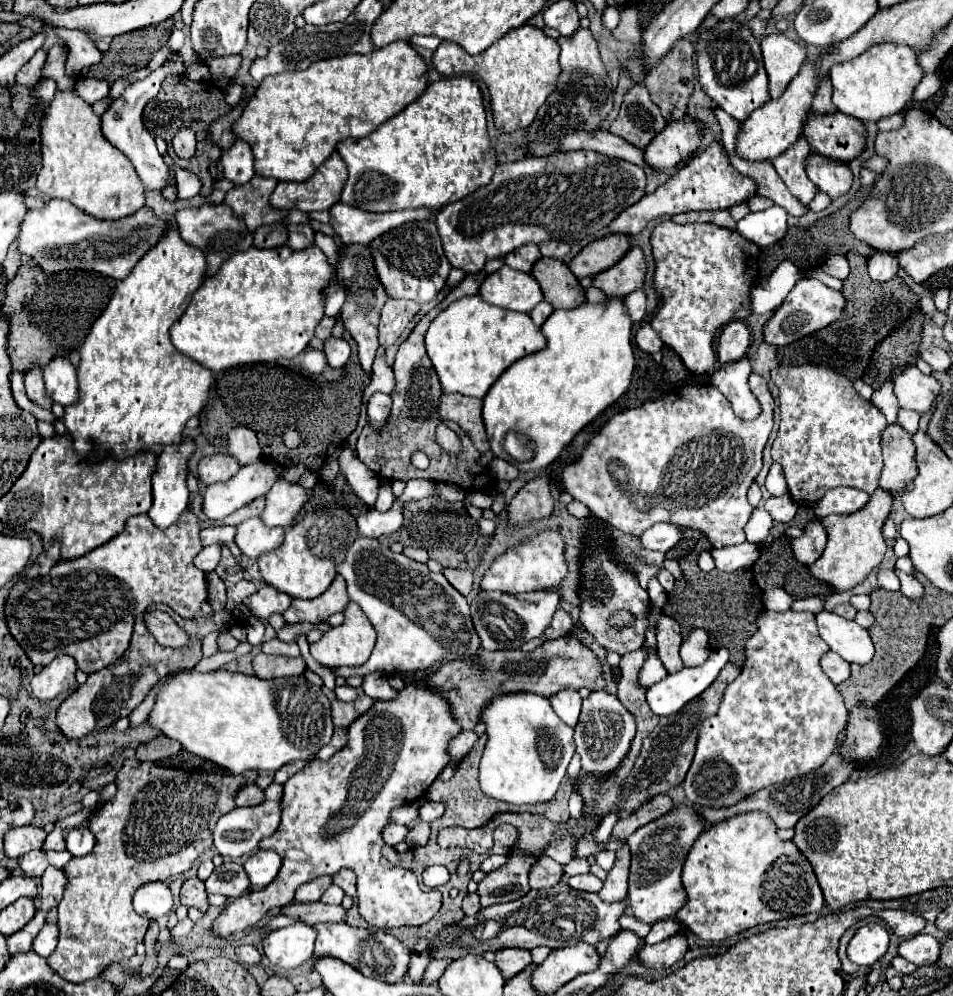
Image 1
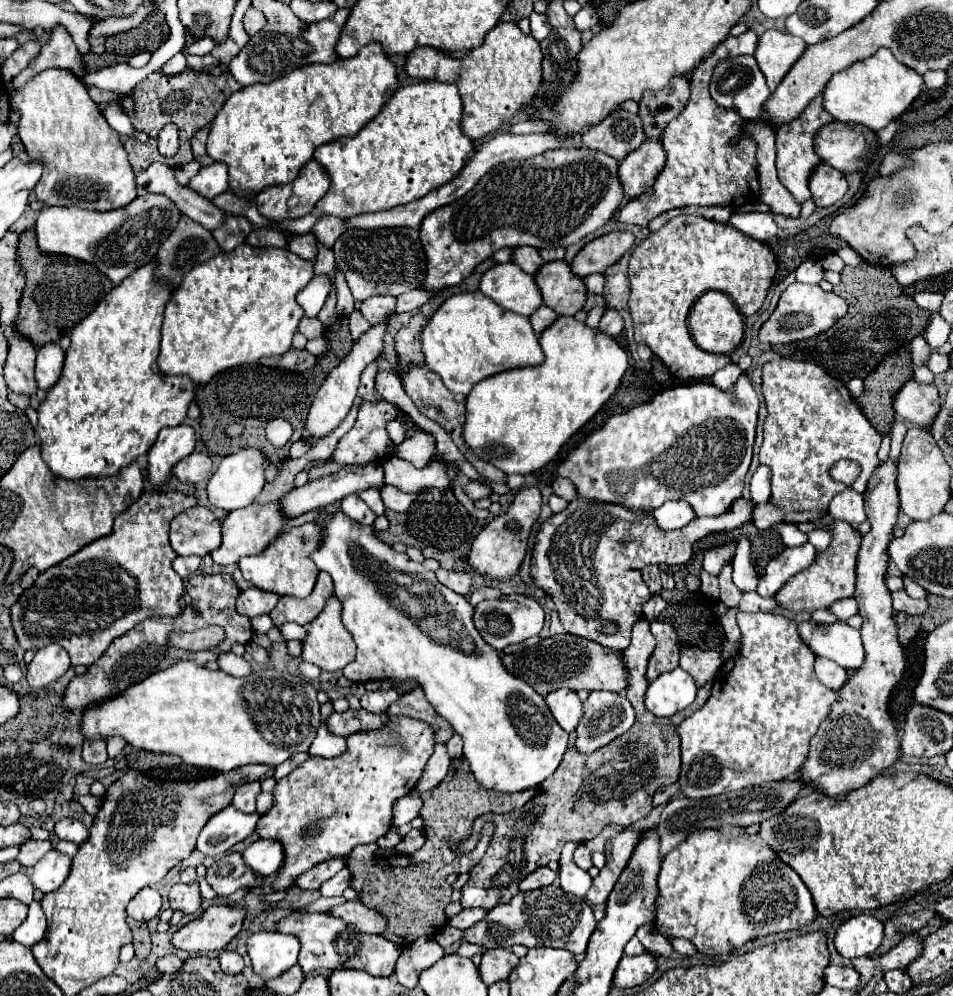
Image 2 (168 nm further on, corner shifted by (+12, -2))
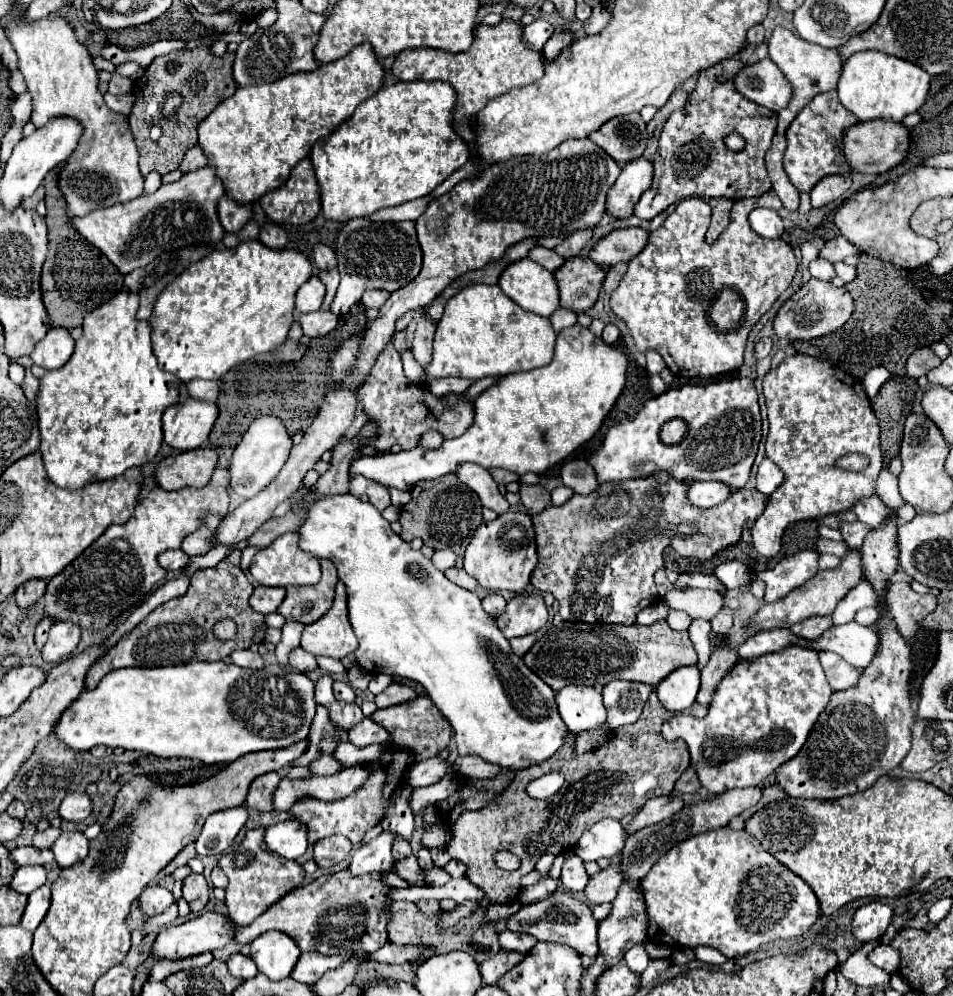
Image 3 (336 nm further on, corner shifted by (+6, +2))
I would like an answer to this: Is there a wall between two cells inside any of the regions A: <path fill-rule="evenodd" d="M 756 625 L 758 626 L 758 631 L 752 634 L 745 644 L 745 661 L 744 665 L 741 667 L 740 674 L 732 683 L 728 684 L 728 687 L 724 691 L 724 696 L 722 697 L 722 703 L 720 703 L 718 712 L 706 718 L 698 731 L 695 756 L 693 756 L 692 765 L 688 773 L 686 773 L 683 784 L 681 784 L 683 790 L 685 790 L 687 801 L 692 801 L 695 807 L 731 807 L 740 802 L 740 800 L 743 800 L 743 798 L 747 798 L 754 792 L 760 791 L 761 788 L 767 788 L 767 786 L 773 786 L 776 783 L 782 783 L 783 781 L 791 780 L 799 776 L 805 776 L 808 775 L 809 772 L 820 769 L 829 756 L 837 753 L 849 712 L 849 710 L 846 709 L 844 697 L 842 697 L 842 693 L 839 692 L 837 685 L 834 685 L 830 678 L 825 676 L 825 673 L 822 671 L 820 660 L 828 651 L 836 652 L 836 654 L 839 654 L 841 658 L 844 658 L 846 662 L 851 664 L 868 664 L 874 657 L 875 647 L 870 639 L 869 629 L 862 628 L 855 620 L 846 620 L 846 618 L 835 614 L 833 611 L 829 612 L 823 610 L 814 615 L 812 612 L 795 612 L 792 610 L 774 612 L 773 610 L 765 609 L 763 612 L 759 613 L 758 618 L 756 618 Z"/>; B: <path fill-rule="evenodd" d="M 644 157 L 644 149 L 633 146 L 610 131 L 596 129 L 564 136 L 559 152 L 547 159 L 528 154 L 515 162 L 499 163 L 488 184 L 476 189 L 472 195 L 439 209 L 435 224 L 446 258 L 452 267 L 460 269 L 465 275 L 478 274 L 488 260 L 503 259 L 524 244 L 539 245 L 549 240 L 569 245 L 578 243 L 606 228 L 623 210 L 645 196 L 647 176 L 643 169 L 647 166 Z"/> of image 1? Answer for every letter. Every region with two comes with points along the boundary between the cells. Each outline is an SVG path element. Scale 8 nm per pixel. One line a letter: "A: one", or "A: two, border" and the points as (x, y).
A: two, border (815, 615), (815, 624), (819, 636), (830, 650)
B: two, border (559, 151), (592, 149), (612, 157), (625, 159), (643, 168)

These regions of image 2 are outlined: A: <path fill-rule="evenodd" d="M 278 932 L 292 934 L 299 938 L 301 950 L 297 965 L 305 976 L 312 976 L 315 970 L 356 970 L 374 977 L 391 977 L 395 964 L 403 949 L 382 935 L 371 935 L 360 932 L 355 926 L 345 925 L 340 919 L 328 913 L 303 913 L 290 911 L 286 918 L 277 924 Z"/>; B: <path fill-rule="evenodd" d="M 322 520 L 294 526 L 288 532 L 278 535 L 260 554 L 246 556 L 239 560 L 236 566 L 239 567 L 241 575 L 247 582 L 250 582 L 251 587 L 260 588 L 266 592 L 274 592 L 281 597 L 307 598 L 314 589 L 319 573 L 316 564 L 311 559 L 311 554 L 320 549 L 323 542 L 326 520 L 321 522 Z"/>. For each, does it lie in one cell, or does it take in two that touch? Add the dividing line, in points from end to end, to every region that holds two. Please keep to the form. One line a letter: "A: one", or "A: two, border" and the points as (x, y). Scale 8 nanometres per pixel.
A: one
B: one

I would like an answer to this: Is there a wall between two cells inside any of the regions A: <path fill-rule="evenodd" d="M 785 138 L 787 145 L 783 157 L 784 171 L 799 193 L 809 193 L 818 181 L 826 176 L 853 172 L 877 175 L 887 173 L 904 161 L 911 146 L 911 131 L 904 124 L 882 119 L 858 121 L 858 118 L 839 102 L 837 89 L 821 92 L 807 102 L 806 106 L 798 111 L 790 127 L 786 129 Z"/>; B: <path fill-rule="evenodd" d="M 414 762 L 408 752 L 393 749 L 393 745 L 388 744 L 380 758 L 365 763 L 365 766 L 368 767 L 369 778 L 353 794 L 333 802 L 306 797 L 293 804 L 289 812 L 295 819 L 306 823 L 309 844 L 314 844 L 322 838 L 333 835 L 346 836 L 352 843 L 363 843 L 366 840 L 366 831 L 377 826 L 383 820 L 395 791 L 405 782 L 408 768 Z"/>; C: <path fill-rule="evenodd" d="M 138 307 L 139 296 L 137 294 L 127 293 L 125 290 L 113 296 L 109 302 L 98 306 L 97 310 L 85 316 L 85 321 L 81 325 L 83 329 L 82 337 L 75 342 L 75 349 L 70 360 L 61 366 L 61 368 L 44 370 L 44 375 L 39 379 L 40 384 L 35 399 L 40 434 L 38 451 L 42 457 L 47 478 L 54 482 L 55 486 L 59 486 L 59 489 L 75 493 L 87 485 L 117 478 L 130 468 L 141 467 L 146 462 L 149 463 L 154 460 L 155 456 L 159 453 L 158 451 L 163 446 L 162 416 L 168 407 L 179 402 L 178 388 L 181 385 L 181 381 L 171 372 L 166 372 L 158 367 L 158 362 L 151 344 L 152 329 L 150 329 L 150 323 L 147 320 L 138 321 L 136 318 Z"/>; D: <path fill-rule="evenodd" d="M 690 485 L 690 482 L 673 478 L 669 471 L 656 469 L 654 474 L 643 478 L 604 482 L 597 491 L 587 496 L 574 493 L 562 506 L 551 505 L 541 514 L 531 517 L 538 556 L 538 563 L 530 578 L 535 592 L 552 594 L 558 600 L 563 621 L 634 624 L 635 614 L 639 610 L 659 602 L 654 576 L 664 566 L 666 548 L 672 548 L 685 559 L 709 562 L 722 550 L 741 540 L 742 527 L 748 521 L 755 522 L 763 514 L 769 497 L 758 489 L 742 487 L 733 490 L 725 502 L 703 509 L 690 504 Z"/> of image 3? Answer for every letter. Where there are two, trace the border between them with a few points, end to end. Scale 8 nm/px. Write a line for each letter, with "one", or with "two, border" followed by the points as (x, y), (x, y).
A: two, border (858, 122), (843, 134), (842, 139), (844, 157), (853, 171)
B: one
C: one
D: one

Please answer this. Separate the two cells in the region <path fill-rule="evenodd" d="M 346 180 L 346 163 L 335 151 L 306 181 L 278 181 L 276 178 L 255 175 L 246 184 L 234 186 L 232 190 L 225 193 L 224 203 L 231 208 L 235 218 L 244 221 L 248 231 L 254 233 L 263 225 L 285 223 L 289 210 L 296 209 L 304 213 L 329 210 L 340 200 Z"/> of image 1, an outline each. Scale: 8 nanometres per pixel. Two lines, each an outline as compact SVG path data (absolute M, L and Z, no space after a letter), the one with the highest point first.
M337 151L333 152L328 160L316 169L314 175L306 181L278 181L278 185L272 195L270 195L270 204L273 208L289 211L301 210L304 213L329 210L336 202L340 200L343 184L347 180L347 167L344 160Z
M255 175L246 184L234 186L225 193L224 203L231 208L235 218L244 221L251 233L263 225L285 223L288 211L273 208L270 204L270 195L276 185L276 178Z

